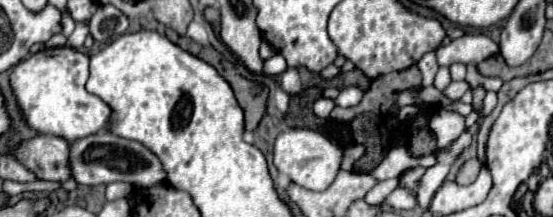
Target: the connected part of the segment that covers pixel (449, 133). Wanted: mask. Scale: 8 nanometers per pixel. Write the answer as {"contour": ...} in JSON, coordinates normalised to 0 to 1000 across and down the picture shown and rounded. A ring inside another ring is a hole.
{"contour":[[[797,498],[790,525],[779,535],[776,599],[783,608],[783,627],[790,645],[790,682],[805,682],[812,654],[819,654],[841,599],[841,544],[823,507]]]}

